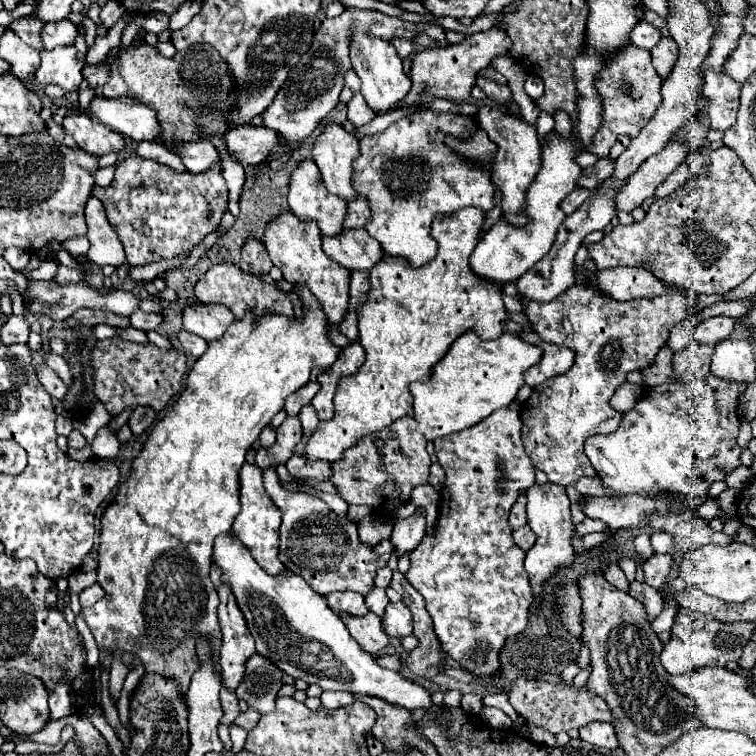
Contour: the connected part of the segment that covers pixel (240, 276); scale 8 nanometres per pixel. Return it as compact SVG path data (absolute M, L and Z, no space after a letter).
M214 264L208 268L208 272L196 282L194 286L194 294L200 302L218 302L228 306L236 318L242 318L250 308L260 316L264 312L278 312L284 316L294 316L292 310L292 300L288 298L288 294L284 294L282 290L278 290L274 284L258 278L252 272L244 272L242 268L234 266L234 264Z

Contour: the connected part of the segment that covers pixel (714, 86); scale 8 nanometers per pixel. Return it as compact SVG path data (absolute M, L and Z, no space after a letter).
M704 70L704 80L704 96L710 102L706 108L710 126L724 132L736 124L742 84L728 74L714 70Z

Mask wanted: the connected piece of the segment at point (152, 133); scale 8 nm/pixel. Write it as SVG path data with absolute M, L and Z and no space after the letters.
M96 96L90 104L90 114L96 116L102 124L110 126L114 132L134 142L154 142L160 138L162 132L156 118L158 112L136 98L120 96L114 100L106 100Z

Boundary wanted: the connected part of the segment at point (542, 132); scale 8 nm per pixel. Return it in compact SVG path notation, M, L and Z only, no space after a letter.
M542 112L540 118L538 118L538 124L536 124L536 130L538 130L538 138L540 138L540 142L546 144L548 136L554 132L554 118L552 118L552 114Z

